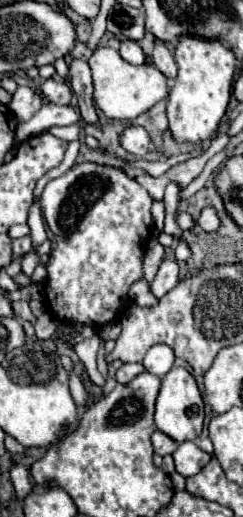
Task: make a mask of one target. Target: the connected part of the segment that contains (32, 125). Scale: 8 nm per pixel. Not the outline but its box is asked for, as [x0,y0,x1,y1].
[16,102,80,142]

